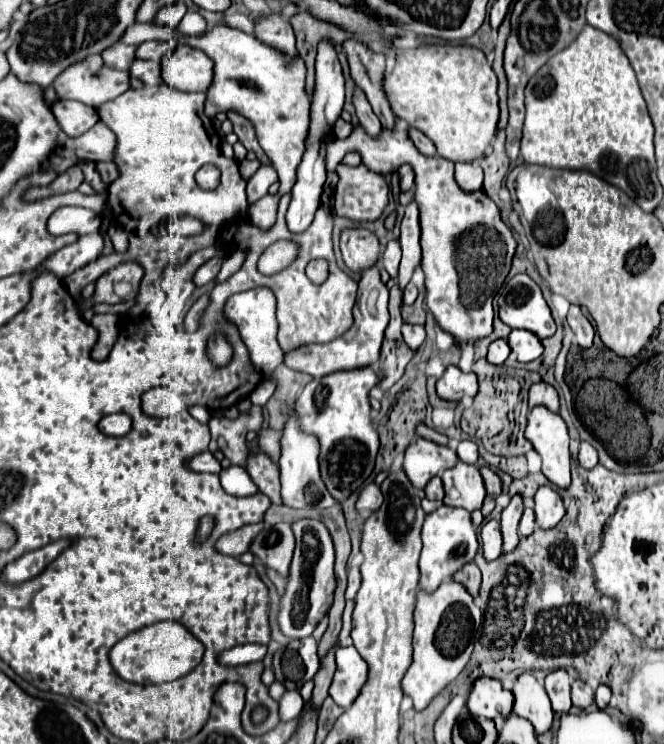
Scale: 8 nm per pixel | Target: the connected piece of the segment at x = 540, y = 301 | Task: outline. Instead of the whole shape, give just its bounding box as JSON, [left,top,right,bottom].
[498,275,556,339]

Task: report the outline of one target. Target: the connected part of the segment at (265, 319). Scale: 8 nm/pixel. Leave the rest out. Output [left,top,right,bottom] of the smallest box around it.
[224,287,284,378]

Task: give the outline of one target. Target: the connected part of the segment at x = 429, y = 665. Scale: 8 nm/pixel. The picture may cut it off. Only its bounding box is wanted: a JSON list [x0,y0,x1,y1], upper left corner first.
[402,581,482,711]

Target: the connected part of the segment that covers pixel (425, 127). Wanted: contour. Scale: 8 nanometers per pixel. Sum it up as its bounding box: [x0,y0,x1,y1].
[382,45,498,161]

